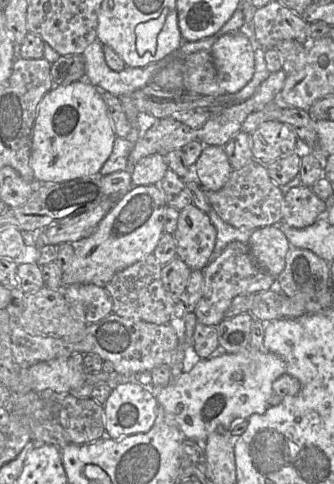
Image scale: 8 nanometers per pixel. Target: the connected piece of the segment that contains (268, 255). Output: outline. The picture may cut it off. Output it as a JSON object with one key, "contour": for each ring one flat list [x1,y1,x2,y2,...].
{"contour":[[275,226,256,229,250,236,249,246,258,265,277,278,285,267,287,253,291,249,281,229]]}

